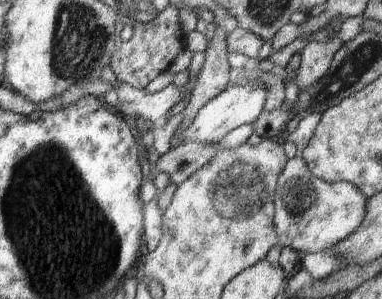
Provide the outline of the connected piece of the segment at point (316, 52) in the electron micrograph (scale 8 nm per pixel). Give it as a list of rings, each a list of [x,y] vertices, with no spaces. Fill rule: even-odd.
[[[338,31],[331,41],[306,43],[300,54],[301,61],[295,76],[295,85],[300,92],[307,91],[307,88],[313,87],[320,82],[322,77],[326,76],[333,56],[342,45]]]

